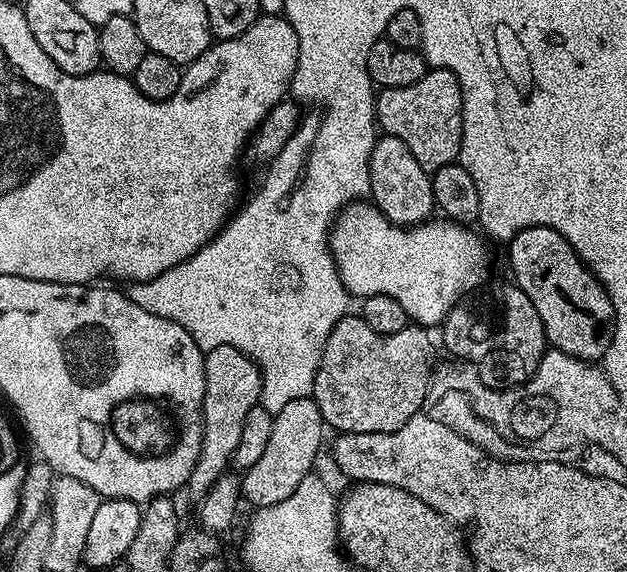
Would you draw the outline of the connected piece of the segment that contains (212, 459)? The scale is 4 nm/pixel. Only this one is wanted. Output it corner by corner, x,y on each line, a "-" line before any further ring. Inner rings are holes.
212,347
205,350
204,403
202,404
202,446
196,467
188,482
194,499
201,497
231,468
234,453
240,447
246,419
262,399
262,376
258,364
236,347

